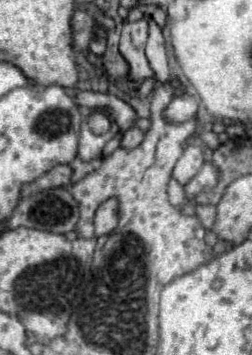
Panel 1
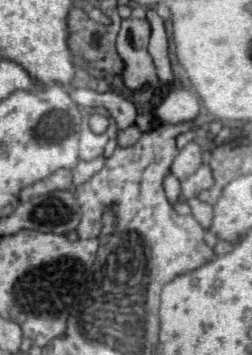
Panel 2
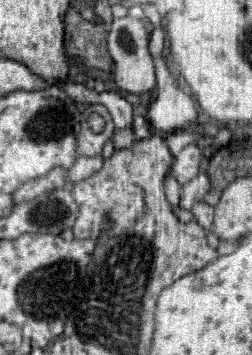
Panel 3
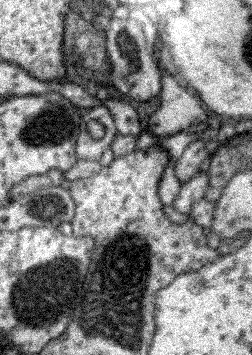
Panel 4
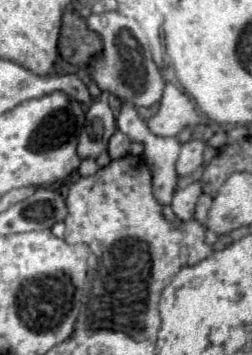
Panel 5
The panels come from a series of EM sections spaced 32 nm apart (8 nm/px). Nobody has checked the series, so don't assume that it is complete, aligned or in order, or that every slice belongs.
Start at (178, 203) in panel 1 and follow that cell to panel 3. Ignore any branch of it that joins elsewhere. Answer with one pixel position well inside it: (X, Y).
(173, 191)

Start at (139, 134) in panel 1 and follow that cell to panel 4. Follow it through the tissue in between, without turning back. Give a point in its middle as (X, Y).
(123, 145)

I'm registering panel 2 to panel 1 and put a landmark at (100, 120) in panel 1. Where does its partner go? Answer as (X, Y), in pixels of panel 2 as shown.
(99, 119)

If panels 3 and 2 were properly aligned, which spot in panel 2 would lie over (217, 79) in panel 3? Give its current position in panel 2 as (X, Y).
(221, 81)

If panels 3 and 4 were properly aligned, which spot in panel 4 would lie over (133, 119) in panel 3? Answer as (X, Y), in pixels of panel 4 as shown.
(137, 124)

